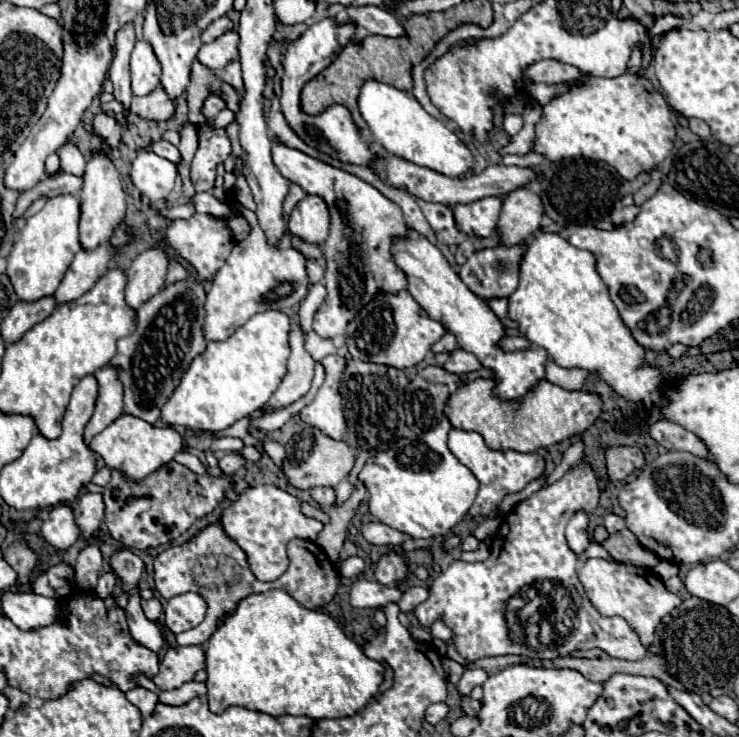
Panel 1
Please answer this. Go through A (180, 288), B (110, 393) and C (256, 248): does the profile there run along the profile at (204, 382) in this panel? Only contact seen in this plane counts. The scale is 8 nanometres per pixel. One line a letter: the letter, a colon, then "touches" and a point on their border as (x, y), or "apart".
A: touches (180, 379)
B: apart
C: touches (226, 337)

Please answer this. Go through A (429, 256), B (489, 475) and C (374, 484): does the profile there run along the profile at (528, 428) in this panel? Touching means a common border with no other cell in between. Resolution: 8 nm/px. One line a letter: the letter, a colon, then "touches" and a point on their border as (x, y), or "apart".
A: touches (515, 398)
B: touches (488, 445)
C: touches (449, 420)

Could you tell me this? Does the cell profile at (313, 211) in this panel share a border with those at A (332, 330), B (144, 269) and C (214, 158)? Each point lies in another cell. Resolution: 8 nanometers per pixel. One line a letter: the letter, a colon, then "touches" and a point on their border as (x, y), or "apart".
A: touches (328, 210)
B: apart
C: apart

